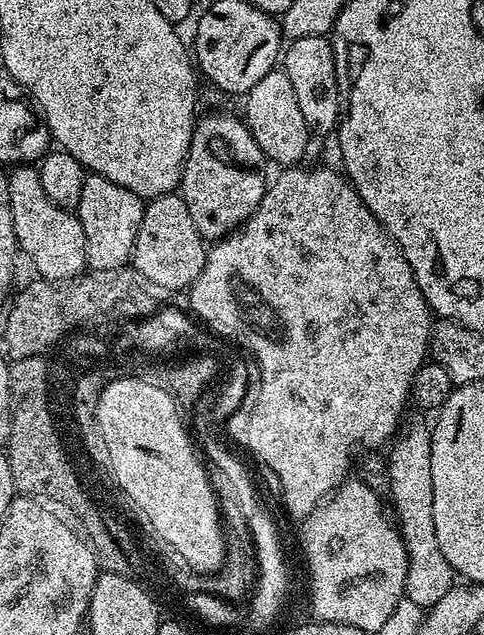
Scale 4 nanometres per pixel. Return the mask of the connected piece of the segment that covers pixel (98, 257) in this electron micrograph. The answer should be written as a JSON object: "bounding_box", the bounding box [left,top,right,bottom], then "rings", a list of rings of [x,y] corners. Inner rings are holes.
{"bounding_box":[77,173,144,271],"rings":[[[91,173],[84,178],[77,214],[81,229],[85,229],[85,253],[90,270],[112,271],[118,267],[126,267],[132,262],[144,206],[144,200],[140,199],[137,193],[105,177]]]}

